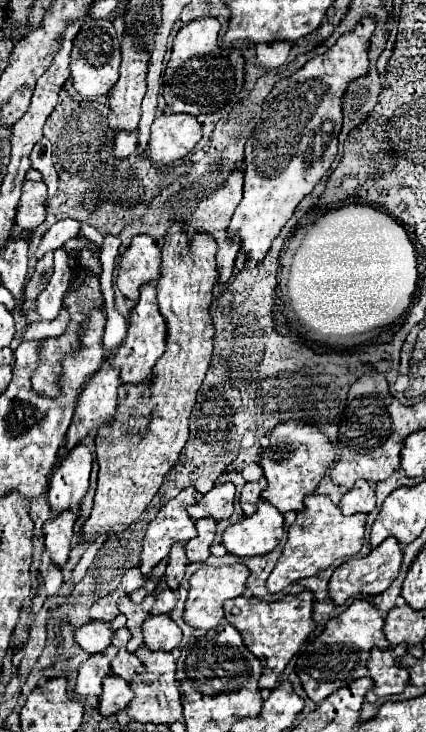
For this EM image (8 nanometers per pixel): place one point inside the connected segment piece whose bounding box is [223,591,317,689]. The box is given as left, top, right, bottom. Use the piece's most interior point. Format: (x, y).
(275, 631)

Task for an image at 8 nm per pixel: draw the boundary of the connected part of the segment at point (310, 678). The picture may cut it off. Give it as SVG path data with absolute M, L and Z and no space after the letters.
M355 599L341 615L333 617L325 625L325 631L315 641L311 641L297 657L297 675L303 683L307 697L319 703L343 685L365 677L369 653L373 647L389 649L389 641L383 635L383 617L379 609L367 599Z

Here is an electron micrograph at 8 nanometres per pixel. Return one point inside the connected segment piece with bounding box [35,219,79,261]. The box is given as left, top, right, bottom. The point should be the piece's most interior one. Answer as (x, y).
(55, 236)

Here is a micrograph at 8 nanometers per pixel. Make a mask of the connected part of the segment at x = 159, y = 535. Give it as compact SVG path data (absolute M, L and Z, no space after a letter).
M193 485L183 489L175 499L165 503L157 517L149 523L143 551L141 551L141 573L149 577L153 567L169 555L169 549L177 541L189 541L197 535L195 521L189 517L187 507L197 501L197 491Z

